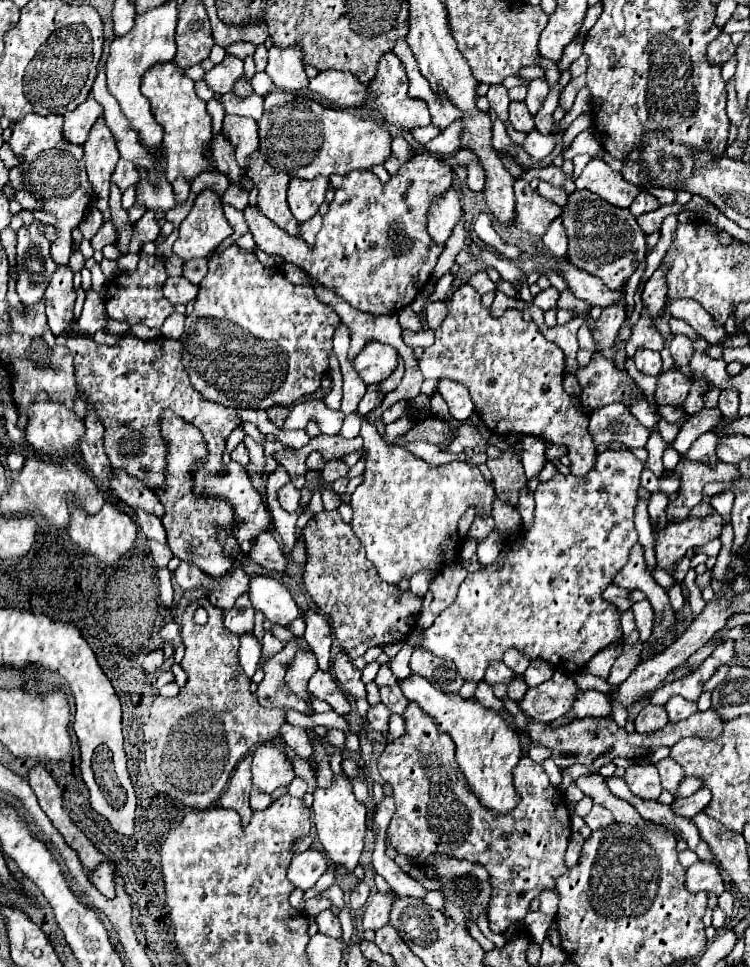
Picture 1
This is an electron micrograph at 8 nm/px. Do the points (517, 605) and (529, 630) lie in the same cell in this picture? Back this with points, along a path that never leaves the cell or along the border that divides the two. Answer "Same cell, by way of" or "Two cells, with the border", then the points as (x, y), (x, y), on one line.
Same cell, by way of (515, 621)

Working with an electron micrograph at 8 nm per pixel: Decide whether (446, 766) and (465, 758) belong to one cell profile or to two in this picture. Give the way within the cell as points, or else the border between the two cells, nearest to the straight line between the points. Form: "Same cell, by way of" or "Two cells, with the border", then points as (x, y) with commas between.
Two cells, with the border (437, 728), (442, 734), (448, 734), (448, 736), (452, 737), (455, 744), (456, 764), (466, 779), (468, 788), (476, 797)

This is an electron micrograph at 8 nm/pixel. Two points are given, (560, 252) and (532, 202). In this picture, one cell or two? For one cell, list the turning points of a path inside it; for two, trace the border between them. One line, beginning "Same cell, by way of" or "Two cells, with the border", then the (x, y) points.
Two cells, with the border (539, 239), (546, 233), (547, 227), (551, 225), (551, 223), (555, 221), (556, 218), (560, 217)

